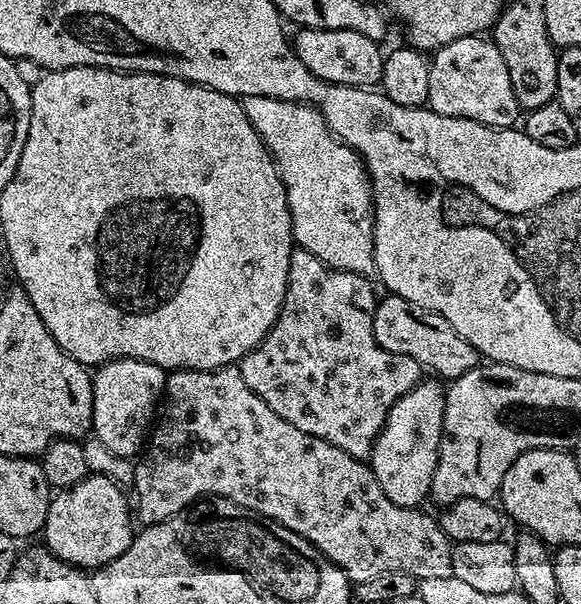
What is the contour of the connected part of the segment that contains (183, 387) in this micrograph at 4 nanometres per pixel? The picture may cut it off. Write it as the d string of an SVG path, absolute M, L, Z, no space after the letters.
M225 365L223 369L175 369L167 376L164 400L160 405L160 416L134 465L132 491L138 496L136 517L137 520L138 517L142 520L143 526L155 525L164 519L175 517L181 509L193 505L199 499L207 497L228 499L240 507L251 509L254 513L264 515L268 519L288 527L288 531L296 531L296 535L308 539L308 543L315 545L329 561L341 567L354 583L372 579L372 575L380 575L380 571L404 571L418 581L454 575L452 542L444 535L444 531L438 526L438 522L433 516L430 518L428 514L421 513L423 510L418 507L392 503L392 499L388 499L388 495L384 495L380 483L374 478L374 473L366 461L358 461L352 455L340 451L340 447L332 447L332 443L328 443L316 435L308 435L304 431L300 431L300 427L292 427L292 423L288 423L288 419L280 419L280 415L276 415L276 411L272 411L272 407L268 407L268 403L264 403L264 399L260 399L260 395L256 395L256 391L252 391L252 387L248 387L248 383L244 383L241 368L234 365Z

